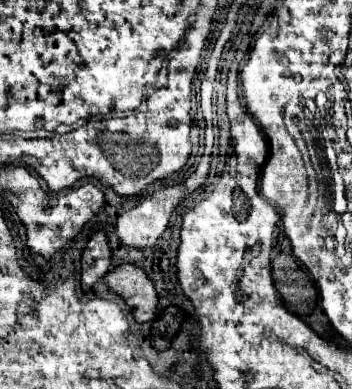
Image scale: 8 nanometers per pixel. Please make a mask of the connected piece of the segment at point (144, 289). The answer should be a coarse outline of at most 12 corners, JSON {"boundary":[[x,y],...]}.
{"boundary":[[120,264],[102,280],[136,322],[156,318],[158,294],[142,268]]}

